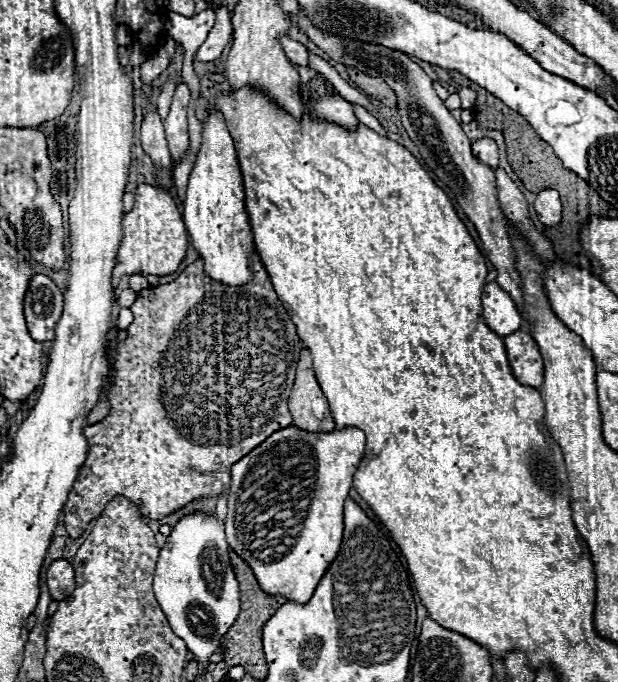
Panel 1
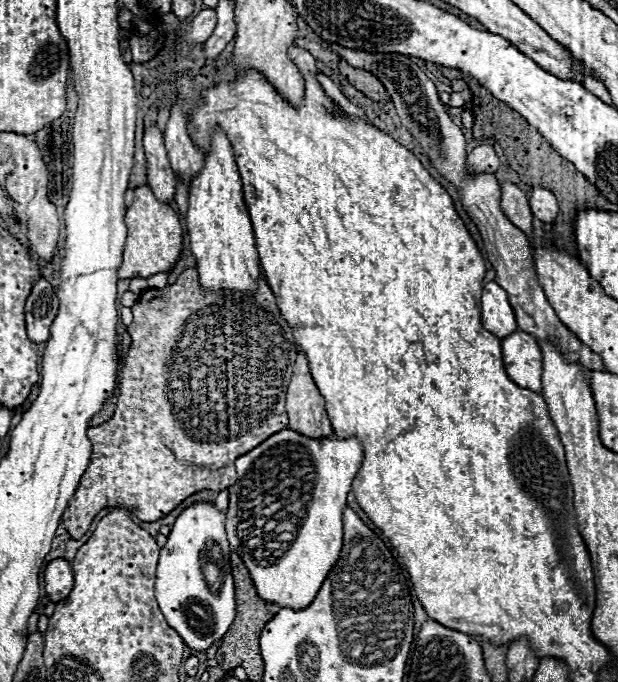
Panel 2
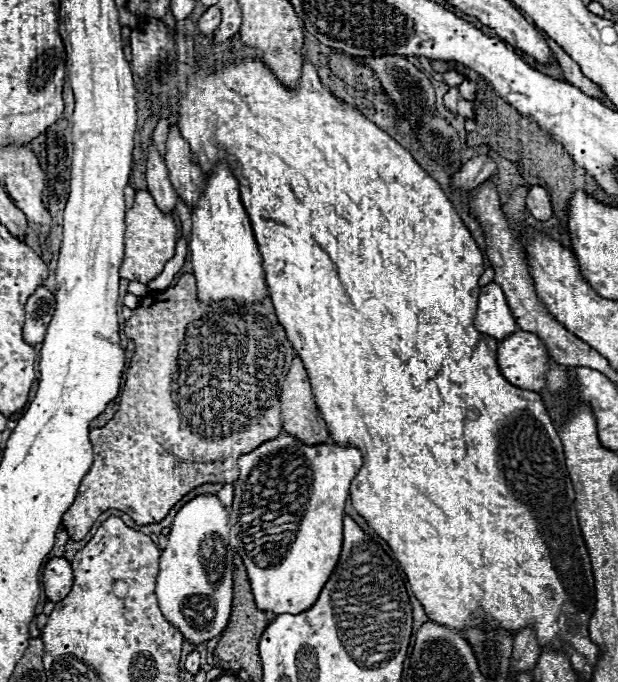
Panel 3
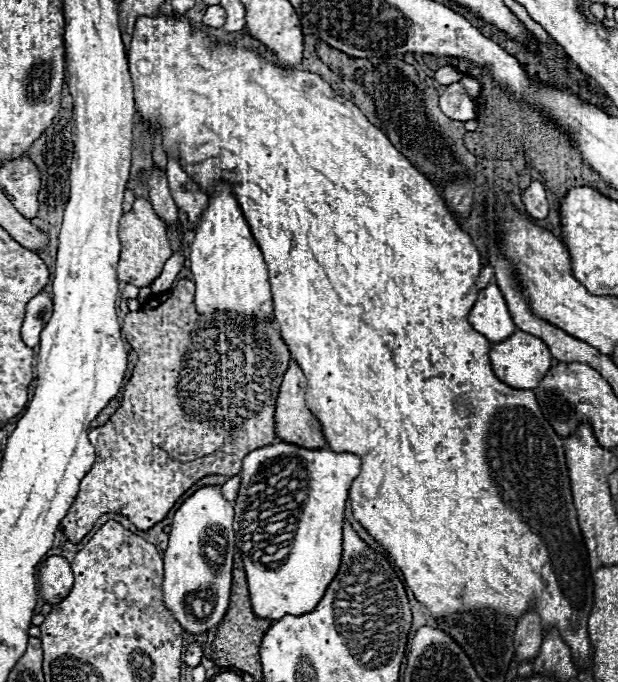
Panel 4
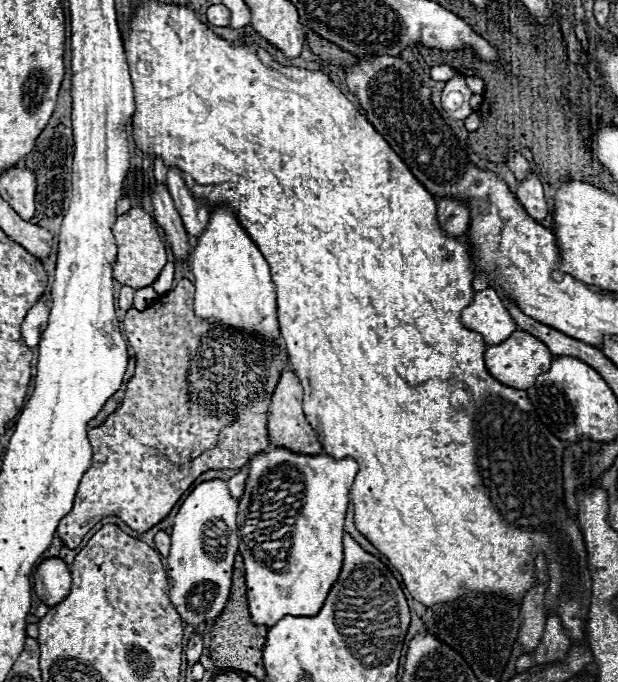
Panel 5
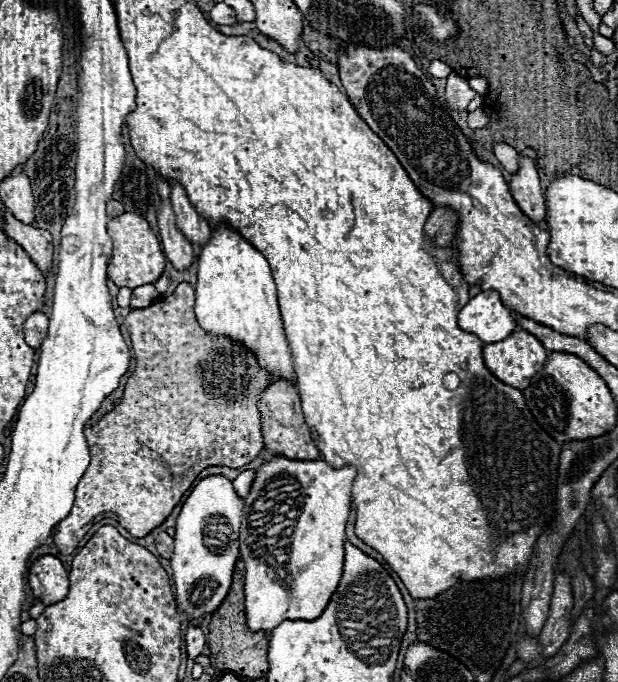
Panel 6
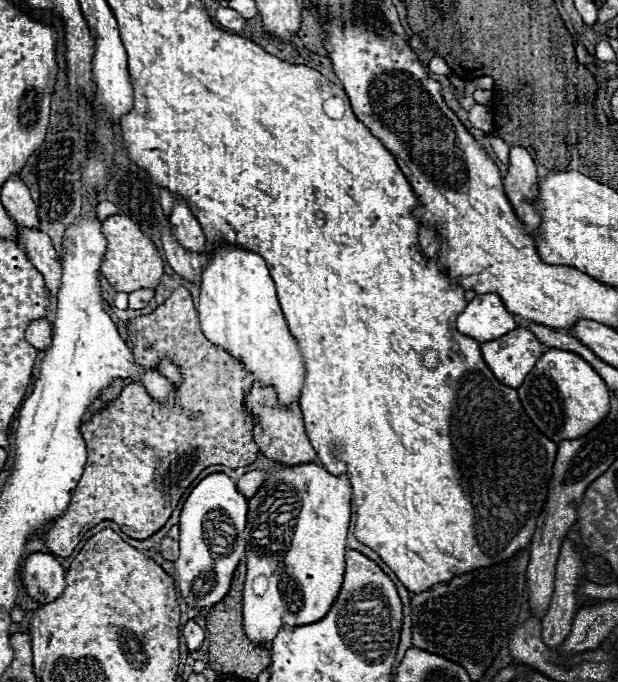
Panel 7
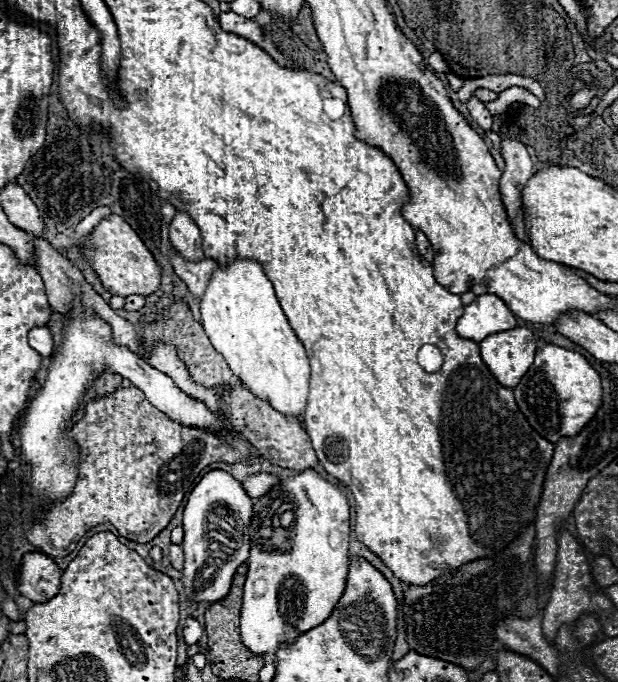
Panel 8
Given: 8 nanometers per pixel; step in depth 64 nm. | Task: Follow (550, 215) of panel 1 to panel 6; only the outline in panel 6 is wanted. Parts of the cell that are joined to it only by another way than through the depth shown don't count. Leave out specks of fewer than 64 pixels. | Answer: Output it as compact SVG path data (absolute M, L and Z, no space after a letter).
M520 154L520 168L512 174L508 182L510 194L516 200L518 208L534 222L540 224L546 216L546 204L544 204L544 192L540 188L536 164L532 158Z

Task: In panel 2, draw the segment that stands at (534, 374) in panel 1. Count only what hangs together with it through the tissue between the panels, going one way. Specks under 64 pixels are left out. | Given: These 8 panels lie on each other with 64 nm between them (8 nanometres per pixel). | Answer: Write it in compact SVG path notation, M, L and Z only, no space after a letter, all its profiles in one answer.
M516 330L502 338L502 360L514 384L534 392L542 390L542 352L532 334Z

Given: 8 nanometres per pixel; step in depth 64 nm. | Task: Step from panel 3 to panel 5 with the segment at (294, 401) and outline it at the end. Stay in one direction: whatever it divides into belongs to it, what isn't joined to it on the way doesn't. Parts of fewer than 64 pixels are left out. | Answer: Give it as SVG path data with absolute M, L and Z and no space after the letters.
M292 370L282 372L276 390L272 392L270 404L268 404L268 440L270 448L286 448L296 454L322 454L322 446L318 442L316 432L306 422L306 416L302 412L302 386L298 376Z

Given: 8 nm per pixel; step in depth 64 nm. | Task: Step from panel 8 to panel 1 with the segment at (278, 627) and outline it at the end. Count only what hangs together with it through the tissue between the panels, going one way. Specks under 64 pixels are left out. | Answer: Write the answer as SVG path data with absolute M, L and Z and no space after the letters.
M288 426L266 438L256 450L232 466L232 484L228 488L226 540L230 548L252 568L260 588L272 596L284 596L288 602L304 604L312 598L316 586L334 562L342 542L342 504L352 488L354 472L364 456L364 432L358 428L326 432L304 432Z

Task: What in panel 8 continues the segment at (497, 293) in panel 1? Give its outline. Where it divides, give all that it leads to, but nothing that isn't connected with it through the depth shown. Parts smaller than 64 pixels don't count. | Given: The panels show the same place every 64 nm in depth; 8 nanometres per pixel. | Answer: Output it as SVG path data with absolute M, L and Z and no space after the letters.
M494 294L478 296L456 322L456 332L460 338L482 342L486 336L516 328L516 316L510 308Z

